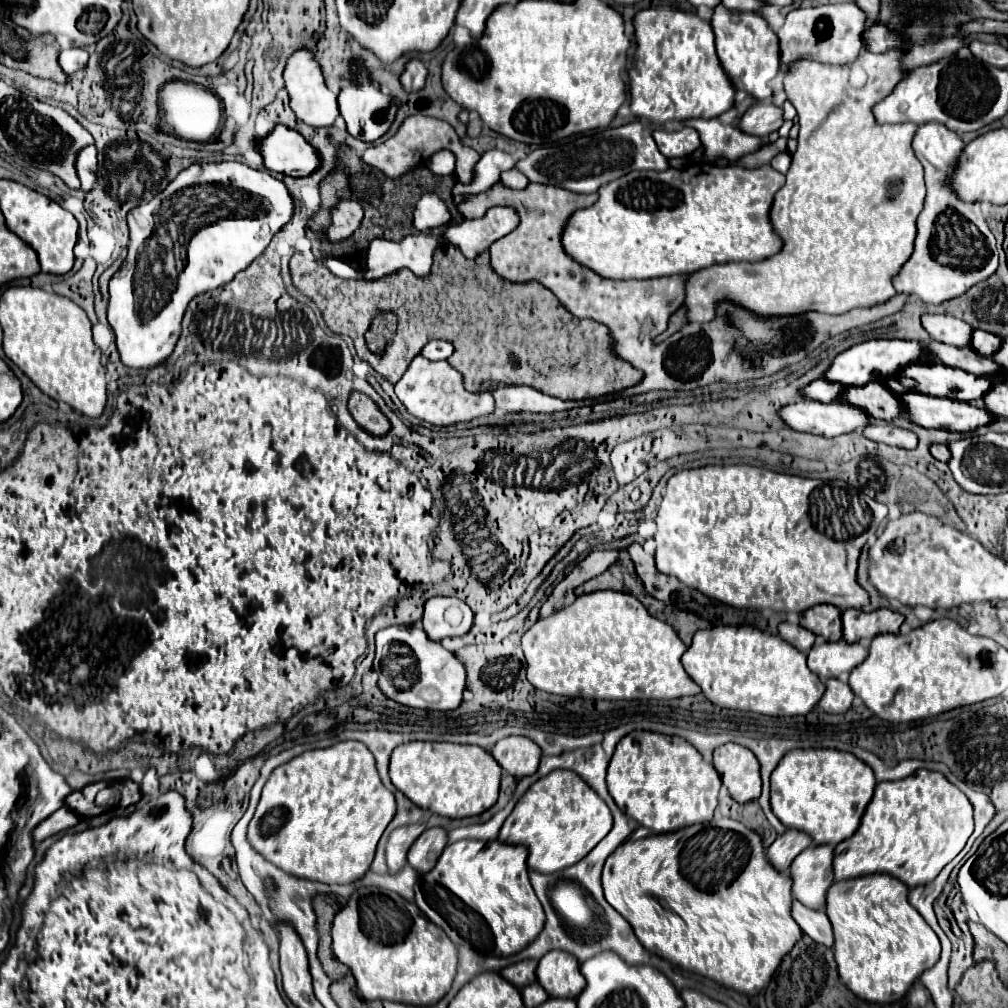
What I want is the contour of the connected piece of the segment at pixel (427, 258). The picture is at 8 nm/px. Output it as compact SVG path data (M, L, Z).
M426 232L405 236L401 242L377 238L367 250L363 276L367 280L375 280L399 268L409 268L415 276L427 276L431 268L431 256L440 242L439 237Z

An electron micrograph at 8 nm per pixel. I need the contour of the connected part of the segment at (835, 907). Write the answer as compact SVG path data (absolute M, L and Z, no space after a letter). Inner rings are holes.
M869 874L867 878L851 878L851 882L835 882L827 892L825 908L835 932L835 962L843 984L859 998L877 1004L901 1000L913 980L931 968L941 954L941 942L923 916L909 904L909 890L889 874Z

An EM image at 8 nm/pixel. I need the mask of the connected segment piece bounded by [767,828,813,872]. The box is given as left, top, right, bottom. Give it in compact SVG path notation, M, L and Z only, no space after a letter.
M791 828L785 834L777 836L777 840L769 846L767 858L779 872L787 872L795 856L801 854L811 844L813 844L813 838L809 834L803 834L801 830Z

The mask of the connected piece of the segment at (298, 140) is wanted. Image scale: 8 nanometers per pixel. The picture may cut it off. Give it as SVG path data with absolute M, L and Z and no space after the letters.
M277 124L267 136L257 140L257 148L265 168L273 172L301 178L319 166L319 158L305 138L283 124Z

